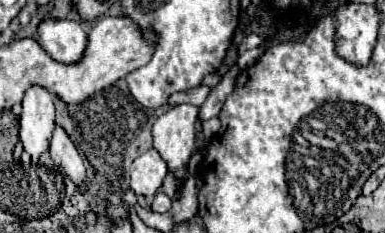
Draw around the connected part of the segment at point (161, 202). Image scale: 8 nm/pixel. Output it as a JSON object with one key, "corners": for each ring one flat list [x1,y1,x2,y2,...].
{"corners":[[157,192,155,200,151,204,151,210,153,212,167,212,169,208,171,208,171,198,167,194,163,194,163,192]]}

